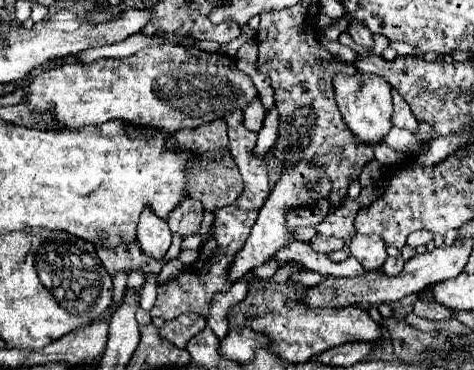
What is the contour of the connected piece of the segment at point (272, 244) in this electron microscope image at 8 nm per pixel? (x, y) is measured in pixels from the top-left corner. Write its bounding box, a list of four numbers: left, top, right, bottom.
[230,161,330,281]

